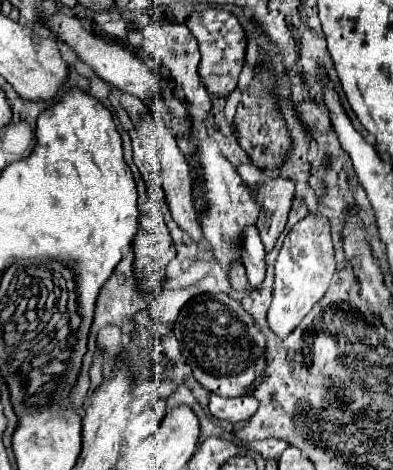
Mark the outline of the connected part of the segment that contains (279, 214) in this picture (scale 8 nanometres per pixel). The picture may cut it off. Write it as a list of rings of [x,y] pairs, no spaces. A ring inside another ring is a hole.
[[[252,163],[238,165],[236,171],[242,179],[246,179],[246,183],[250,183],[252,189],[258,187],[256,193],[260,193],[258,199],[262,201],[262,211],[256,221],[256,227],[260,231],[266,251],[272,251],[278,235],[286,227],[296,183],[292,179],[270,177],[266,173],[260,173],[260,169]]]

